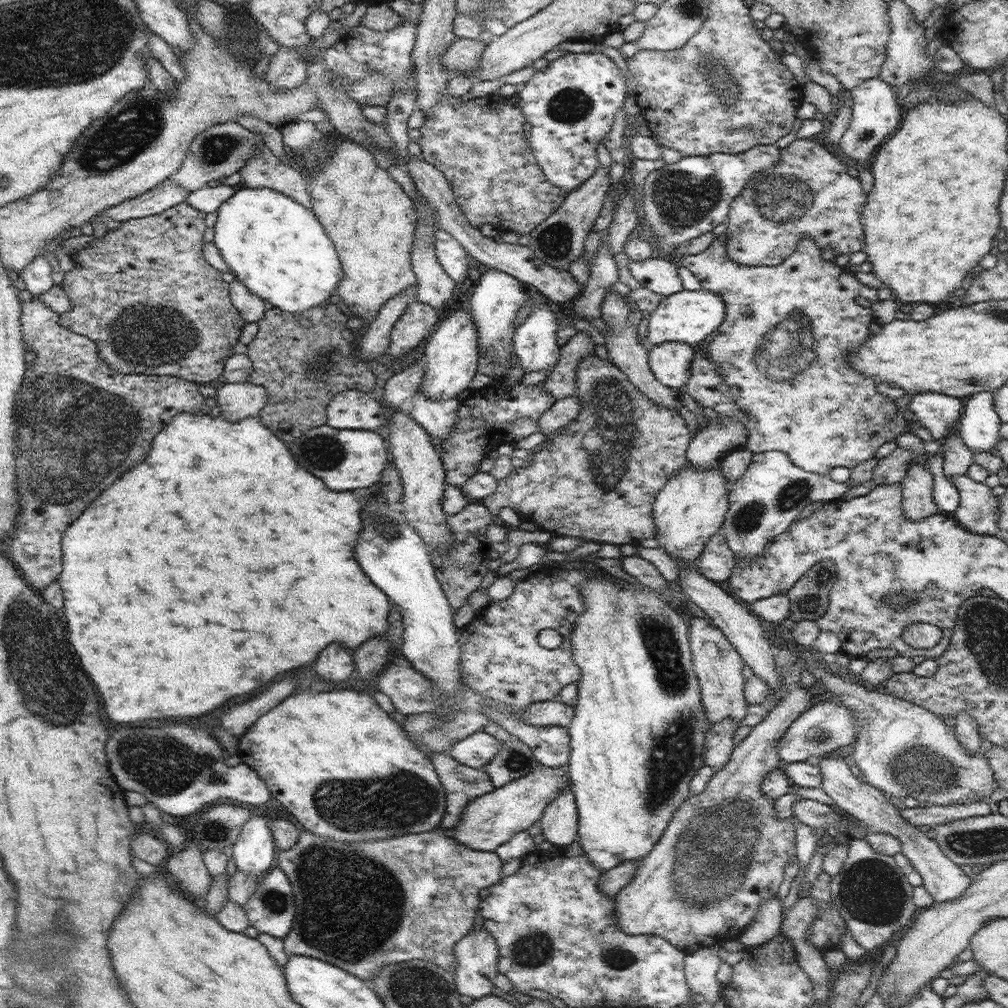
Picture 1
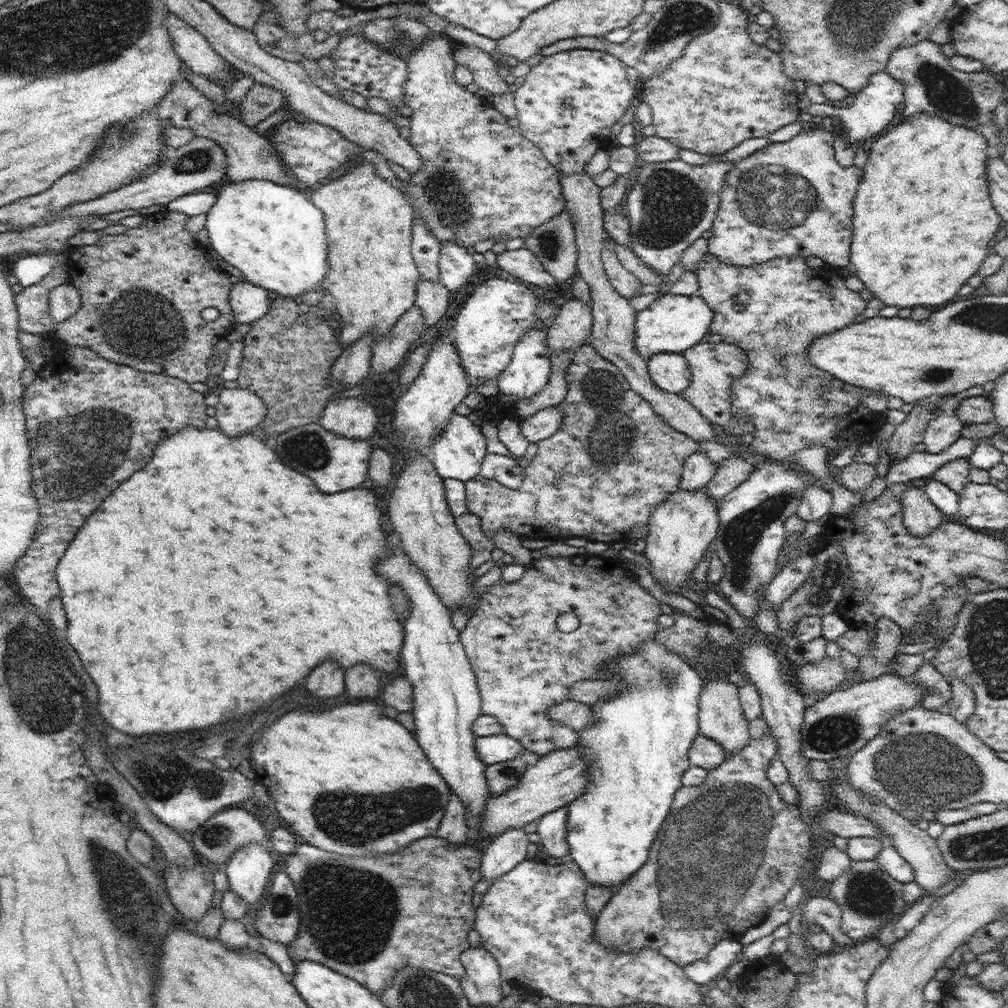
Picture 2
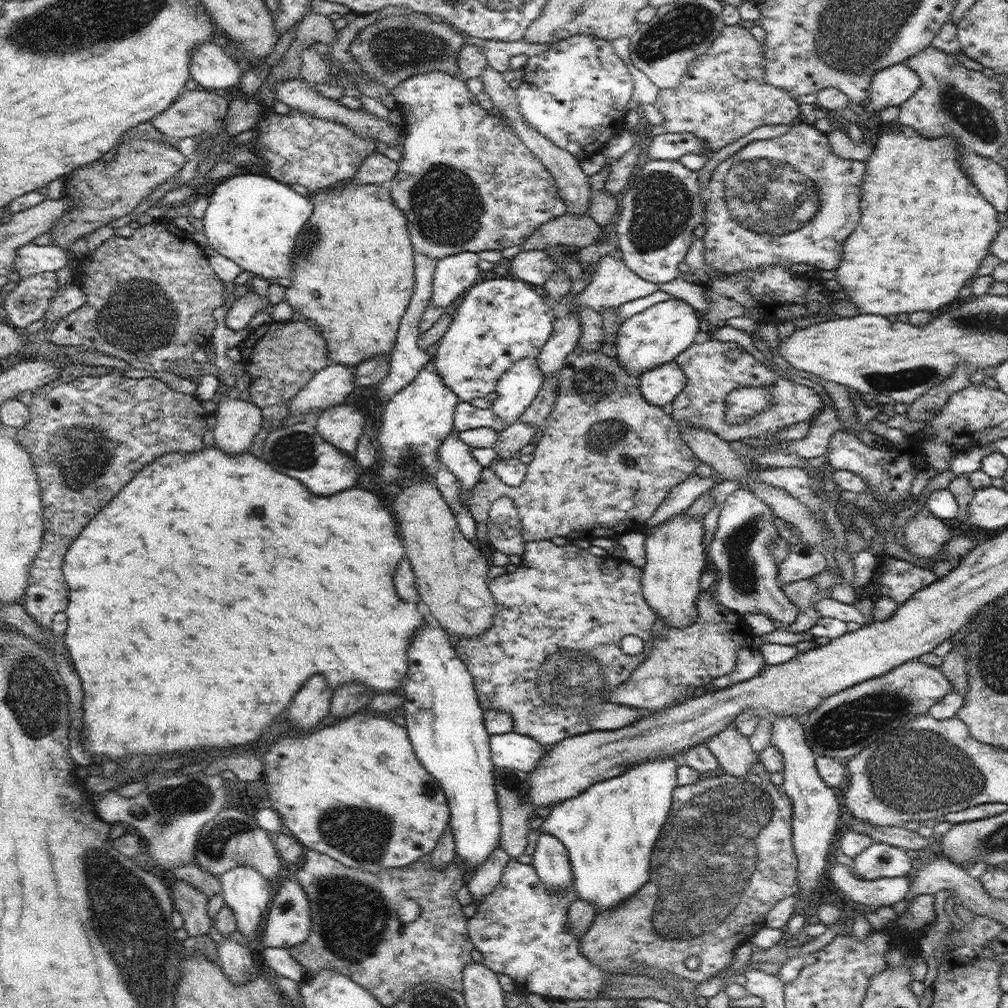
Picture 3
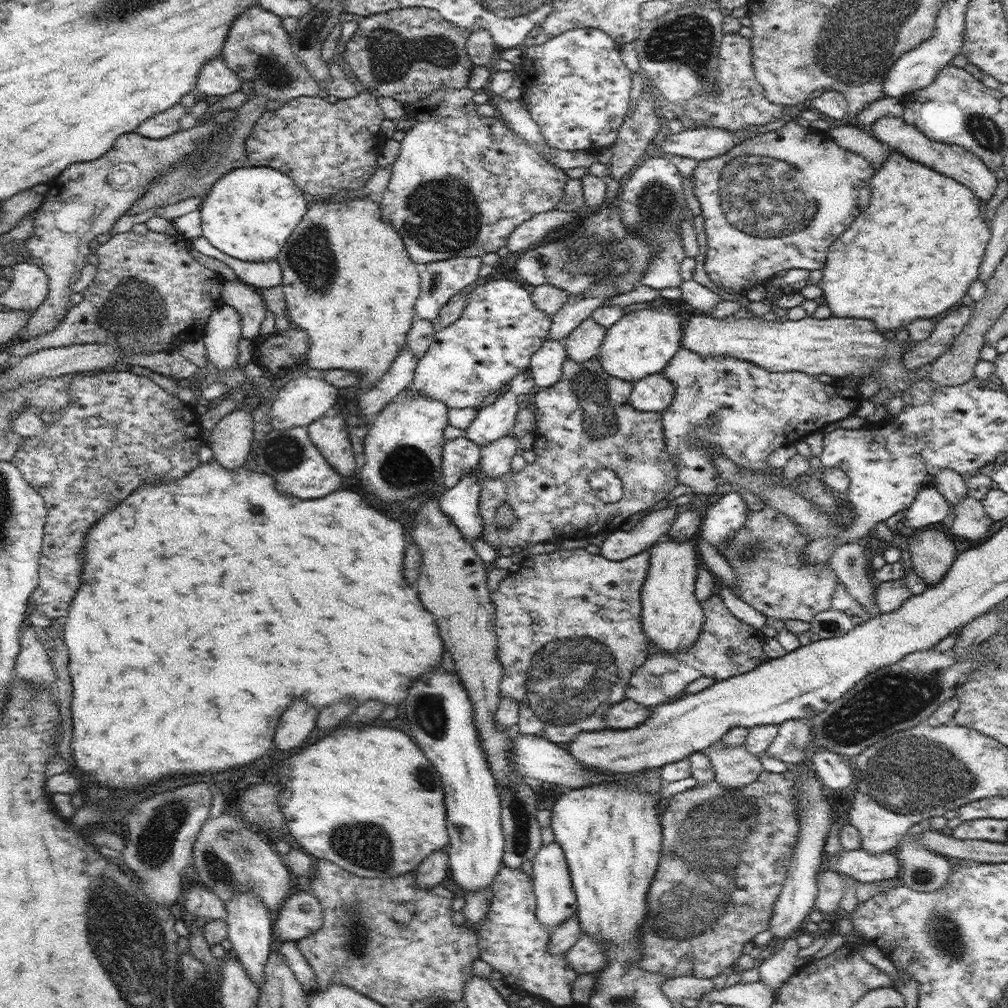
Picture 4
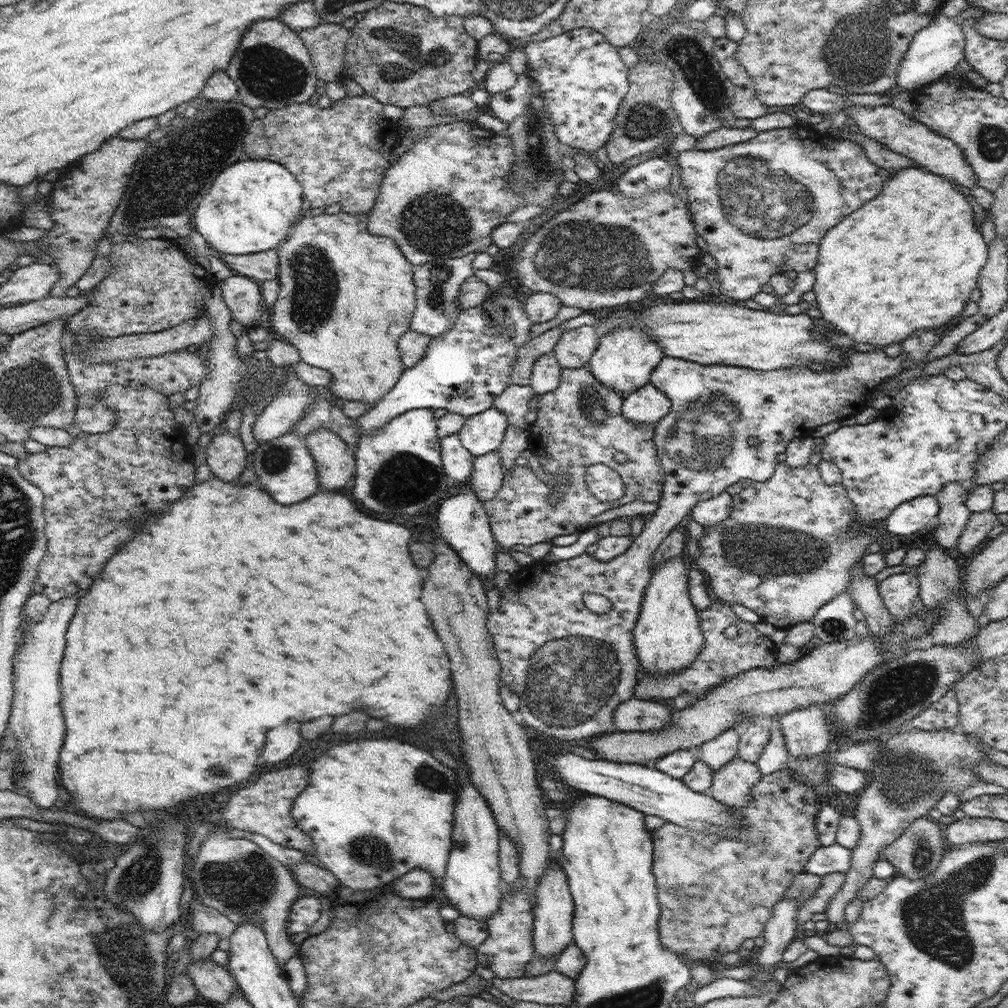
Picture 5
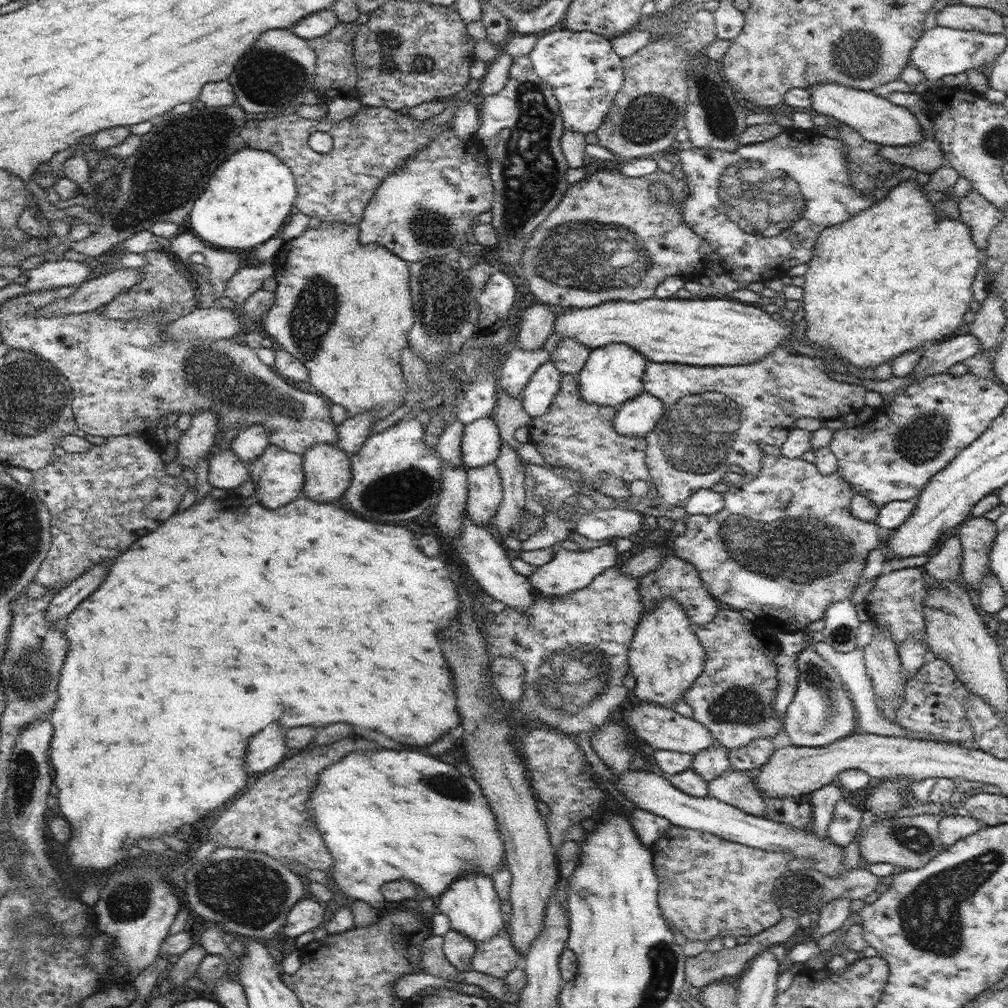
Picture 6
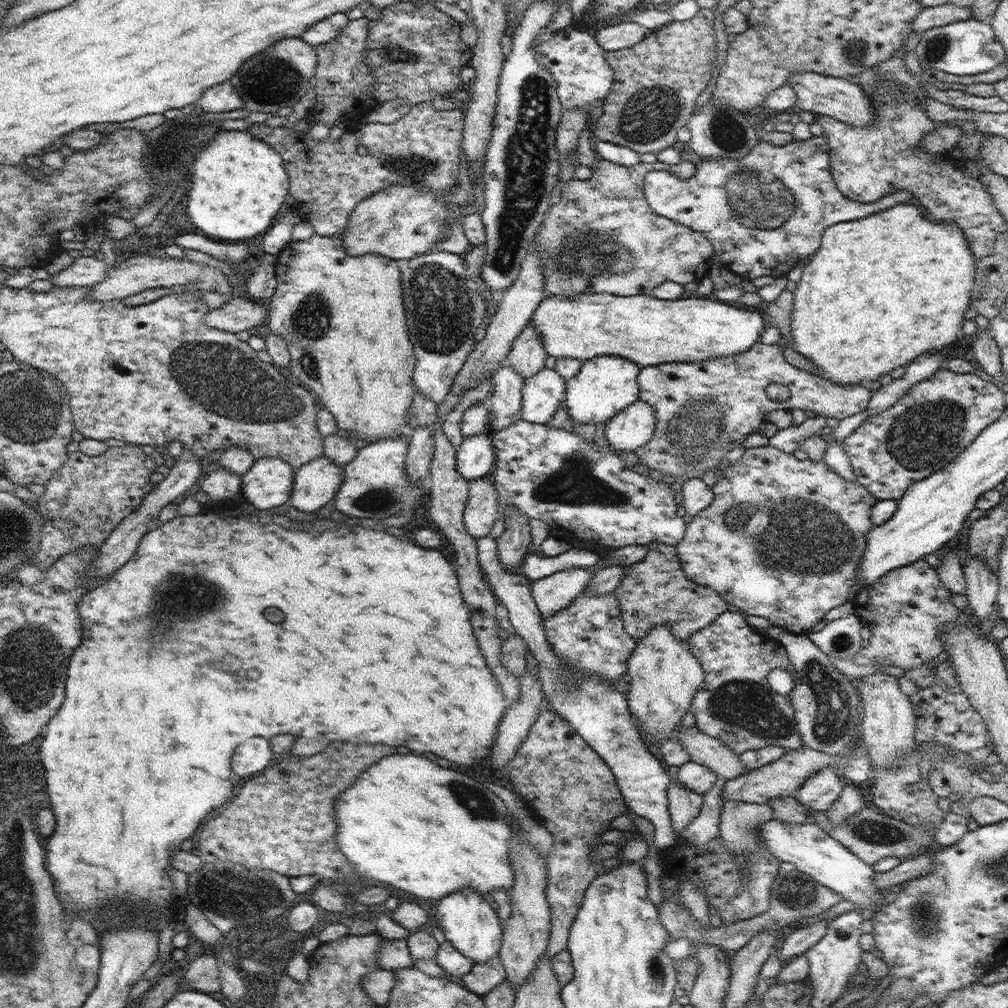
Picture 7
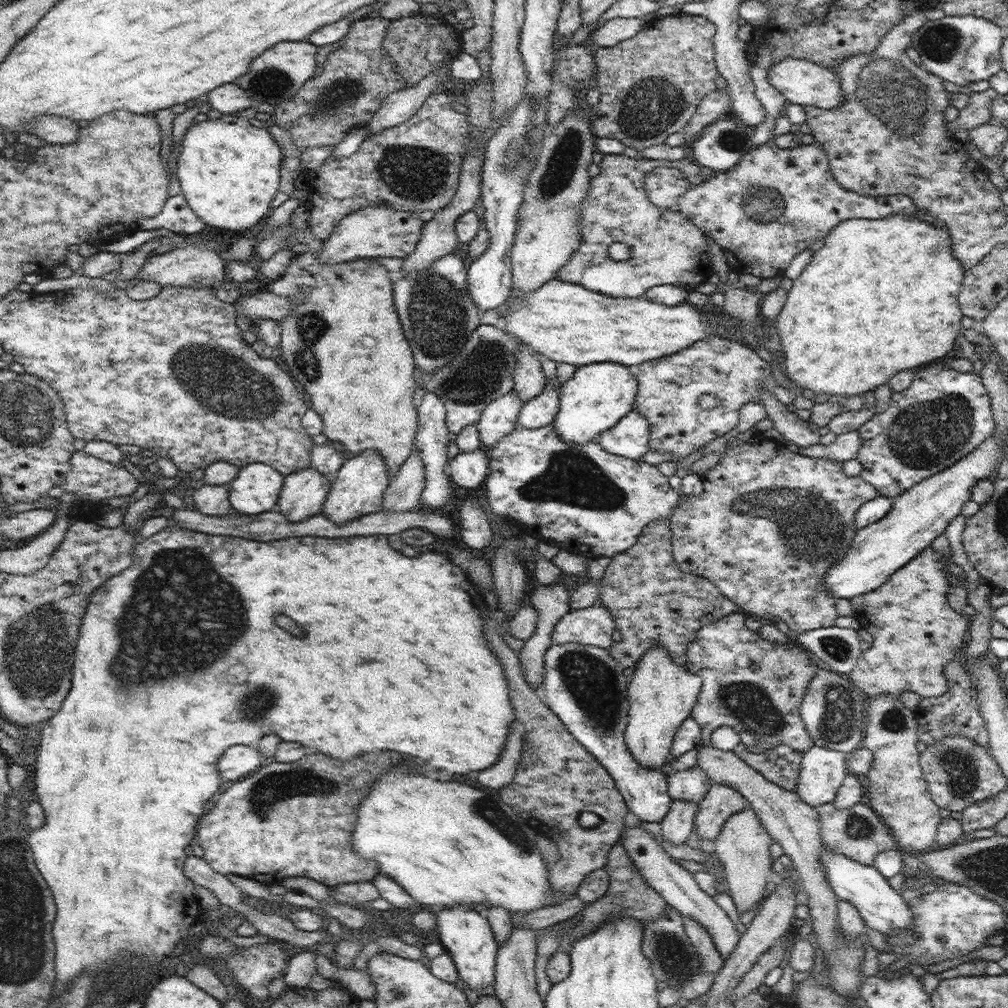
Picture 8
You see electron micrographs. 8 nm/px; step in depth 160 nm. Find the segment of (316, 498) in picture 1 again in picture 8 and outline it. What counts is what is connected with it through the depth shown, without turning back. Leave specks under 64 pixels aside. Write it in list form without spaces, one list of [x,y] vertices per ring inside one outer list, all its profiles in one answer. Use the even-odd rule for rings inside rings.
[[[174,524],[148,538],[139,538],[134,546],[132,566],[92,592],[75,644],[72,688],[60,712],[41,725],[38,764],[30,779],[33,789],[31,797],[44,808],[46,826],[31,831],[27,841],[34,852],[38,870],[54,892],[52,896],[58,906],[54,920],[56,978],[52,998],[60,998],[65,988],[82,972],[88,972],[94,978],[94,973],[100,968],[122,968],[124,964],[130,964],[130,970],[142,970],[140,977],[143,972],[147,972],[148,967],[156,968],[160,962],[168,959],[178,942],[188,936],[190,928],[198,922],[202,908],[194,892],[193,880],[182,872],[182,866],[188,858],[184,848],[196,834],[198,820],[204,814],[204,804],[218,792],[222,784],[216,764],[228,746],[255,746],[264,736],[275,735],[284,742],[296,742],[306,748],[312,746],[314,750],[309,749],[313,753],[329,755],[332,759],[348,760],[356,754],[396,750],[428,762],[432,760],[436,768],[446,768],[454,774],[484,770],[498,762],[498,756],[506,744],[506,734],[514,722],[514,710],[508,696],[504,669],[498,658],[490,652],[484,638],[484,620],[480,614],[483,609],[480,607],[482,598],[474,592],[467,573],[450,558],[432,549],[426,550],[426,554],[416,558],[402,556],[388,544],[388,537],[384,534],[350,538],[304,536],[266,544],[244,540],[242,537],[214,536]]]

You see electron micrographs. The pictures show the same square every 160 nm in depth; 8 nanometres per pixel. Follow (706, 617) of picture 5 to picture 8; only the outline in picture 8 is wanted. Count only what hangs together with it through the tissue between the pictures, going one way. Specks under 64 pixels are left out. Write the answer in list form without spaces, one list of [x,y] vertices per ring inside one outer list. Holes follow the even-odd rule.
[[[736,610],[701,626],[695,639],[687,646],[687,662],[684,665],[702,679],[701,691],[692,709],[691,718],[700,725],[704,746],[712,746],[711,735],[716,728],[730,726],[738,732],[741,744],[748,750],[768,751],[780,744],[786,744],[804,753],[814,743],[801,720],[799,708],[808,683],[820,664],[796,642],[772,643],[762,638],[758,631],[748,629],[744,625],[746,615],[745,612]]]

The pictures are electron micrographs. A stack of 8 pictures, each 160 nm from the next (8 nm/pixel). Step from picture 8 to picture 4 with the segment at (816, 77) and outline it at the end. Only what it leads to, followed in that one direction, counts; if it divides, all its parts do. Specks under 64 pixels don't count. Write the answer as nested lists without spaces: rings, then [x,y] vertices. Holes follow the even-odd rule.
[[[883,116],[872,124],[872,136],[886,144],[890,150],[901,152],[913,161],[921,162],[963,185],[970,187],[978,198],[984,203],[990,200],[996,192],[997,180],[995,172],[990,170],[973,152],[958,144],[946,144],[940,141],[930,140],[919,128],[904,122],[903,117]]]

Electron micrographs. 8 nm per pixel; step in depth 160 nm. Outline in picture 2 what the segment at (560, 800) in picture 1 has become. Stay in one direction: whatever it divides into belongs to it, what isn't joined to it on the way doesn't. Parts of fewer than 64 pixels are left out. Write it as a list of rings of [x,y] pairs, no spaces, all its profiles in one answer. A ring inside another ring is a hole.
[[[567,804],[539,818],[534,838],[541,843],[546,856],[561,860],[569,859],[570,848],[566,840],[567,820]]]

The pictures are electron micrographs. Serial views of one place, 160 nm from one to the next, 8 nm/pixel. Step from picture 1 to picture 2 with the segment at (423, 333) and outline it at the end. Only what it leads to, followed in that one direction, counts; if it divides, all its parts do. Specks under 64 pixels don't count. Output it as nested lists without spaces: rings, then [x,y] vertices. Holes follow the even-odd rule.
[[[414,305],[400,317],[385,337],[373,345],[371,372],[378,375],[393,371],[426,329],[424,315],[420,308]]]

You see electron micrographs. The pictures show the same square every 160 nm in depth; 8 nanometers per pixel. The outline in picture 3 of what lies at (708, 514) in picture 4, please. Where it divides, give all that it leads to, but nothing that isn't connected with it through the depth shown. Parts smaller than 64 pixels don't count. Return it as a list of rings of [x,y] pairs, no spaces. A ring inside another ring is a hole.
[[[752,489],[735,490],[726,497],[720,512],[718,527],[714,539],[708,548],[707,556],[716,565],[718,570],[717,588],[711,594],[713,599],[728,610],[734,610],[740,615],[755,612],[756,614],[770,614],[773,620],[779,620],[782,625],[788,626],[795,622],[798,614],[797,606],[786,596],[786,593],[777,583],[779,568],[773,548],[781,540],[774,524],[774,511]]]

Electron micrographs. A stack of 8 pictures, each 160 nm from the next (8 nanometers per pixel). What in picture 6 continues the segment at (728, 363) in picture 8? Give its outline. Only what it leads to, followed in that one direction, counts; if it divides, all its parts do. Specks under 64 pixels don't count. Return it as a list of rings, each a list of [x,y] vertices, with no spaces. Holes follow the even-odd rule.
[[[784,346],[775,348],[773,352],[767,354],[762,360],[753,362],[752,364],[738,364],[730,366],[698,366],[680,363],[661,363],[647,361],[646,371],[642,377],[642,386],[644,391],[657,396],[664,403],[664,412],[662,418],[656,423],[656,426],[645,436],[647,440],[646,460],[650,469],[651,482],[657,488],[658,498],[662,508],[676,508],[676,506],[684,507],[689,501],[689,498],[699,488],[712,488],[717,482],[725,481],[724,476],[729,470],[737,469],[744,476],[756,476],[762,470],[763,452],[760,444],[770,444],[772,446],[781,447],[786,442],[789,432],[795,428],[794,422],[799,418],[818,418],[840,419],[843,414],[857,413],[864,408],[864,396],[868,391],[864,386],[856,384],[848,384],[848,382],[838,382],[830,376],[828,370],[837,371],[838,366],[833,365],[830,361],[827,362],[820,356],[809,357],[800,354],[790,354],[784,349]]]

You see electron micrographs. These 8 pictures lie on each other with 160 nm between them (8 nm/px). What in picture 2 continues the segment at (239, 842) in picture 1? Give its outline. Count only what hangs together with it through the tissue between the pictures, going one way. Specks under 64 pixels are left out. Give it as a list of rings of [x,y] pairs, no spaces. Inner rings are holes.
[[[250,843],[241,846],[226,866],[223,867],[228,876],[229,888],[232,889],[242,900],[245,900],[249,906],[252,906],[260,898],[266,897],[266,884],[268,884],[268,876],[270,876],[270,870],[274,866],[272,856],[268,852],[266,844],[261,845],[258,843]]]

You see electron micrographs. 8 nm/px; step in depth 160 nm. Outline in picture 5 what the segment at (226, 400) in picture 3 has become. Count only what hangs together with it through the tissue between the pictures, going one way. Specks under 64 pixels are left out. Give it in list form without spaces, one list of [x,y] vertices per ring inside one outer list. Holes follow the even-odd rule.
[[[220,429],[216,432],[205,451],[212,474],[225,481],[240,477],[250,464],[242,440],[230,431]]]

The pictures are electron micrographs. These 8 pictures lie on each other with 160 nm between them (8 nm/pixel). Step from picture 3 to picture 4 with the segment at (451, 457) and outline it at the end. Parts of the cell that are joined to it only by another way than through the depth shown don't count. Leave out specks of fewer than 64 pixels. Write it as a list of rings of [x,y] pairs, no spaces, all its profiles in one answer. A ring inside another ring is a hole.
[[[477,470],[467,472],[439,499],[442,512],[451,518],[468,543],[482,539],[483,521],[479,510],[481,493],[480,476]]]

